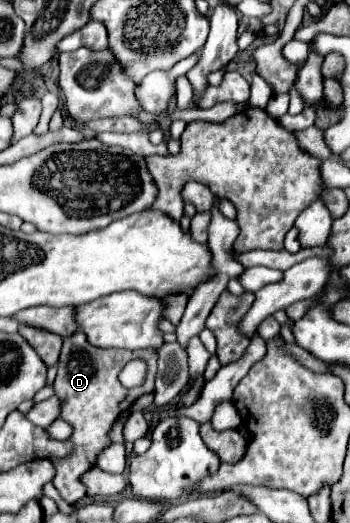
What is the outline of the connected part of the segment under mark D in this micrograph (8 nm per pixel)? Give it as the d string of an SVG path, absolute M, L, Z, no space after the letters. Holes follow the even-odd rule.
M76 331L74 335L64 339L64 347L58 361L58 375L54 381L54 391L56 391L56 397L64 401L60 417L74 427L74 433L70 439L76 443L76 455L72 455L72 459L66 459L64 463L56 463L54 487L58 489L60 497L66 503L74 505L82 497L86 497L86 485L80 481L80 477L96 465L98 455L108 447L108 443L112 443L110 431L114 421L120 417L120 413L128 411L138 397L154 393L156 361L158 361L156 349L138 349L138 351L100 349L90 345L82 331ZM132 359L144 359L148 363L148 377L142 387L124 389L118 381L118 373Z

